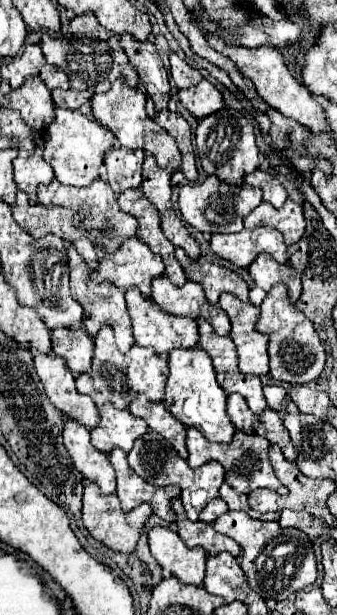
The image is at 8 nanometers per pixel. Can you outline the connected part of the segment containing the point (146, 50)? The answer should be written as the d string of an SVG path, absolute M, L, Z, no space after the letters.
M121 34L121 46L125 54L131 58L133 66L139 72L139 82L147 90L147 94L155 102L155 110L165 110L169 102L169 80L167 72L163 68L163 62L159 60L159 52L153 42L145 40L133 40L131 34Z

